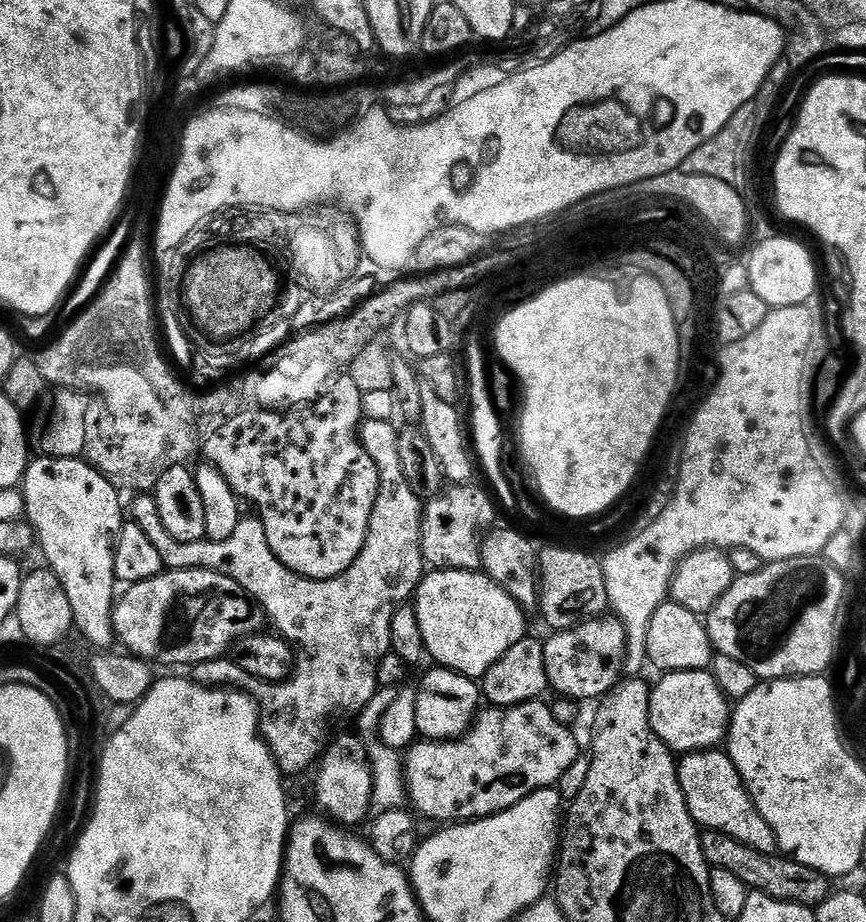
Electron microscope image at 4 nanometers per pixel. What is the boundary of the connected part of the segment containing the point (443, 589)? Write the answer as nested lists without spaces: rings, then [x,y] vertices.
[[[432,570],[414,593],[414,607],[418,614],[418,627],[422,629],[422,642],[425,653],[433,656],[435,663],[441,668],[460,672],[471,678],[482,678],[514,642],[523,640],[526,635],[524,629],[525,609],[498,582],[494,582],[483,571],[463,572],[462,570]]]

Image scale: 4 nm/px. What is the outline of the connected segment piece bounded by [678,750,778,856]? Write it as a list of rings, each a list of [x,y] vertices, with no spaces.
[[[709,750],[687,753],[679,761],[678,771],[686,806],[701,829],[726,834],[767,856],[777,855],[774,830],[770,830],[770,826],[766,826],[766,818],[758,814],[738,774],[738,766],[734,766],[727,751]]]

